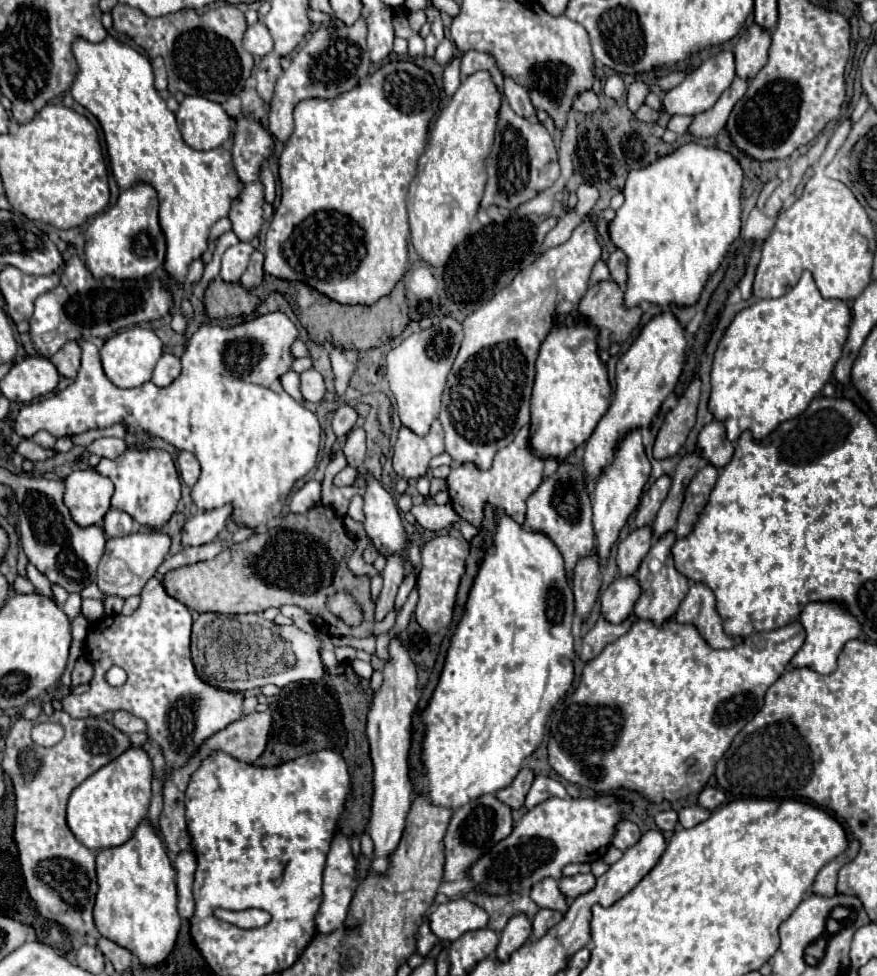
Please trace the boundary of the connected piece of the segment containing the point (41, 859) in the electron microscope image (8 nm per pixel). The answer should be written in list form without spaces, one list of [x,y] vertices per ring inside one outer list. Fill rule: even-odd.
[[[55,711],[55,715],[43,715],[37,721],[25,721],[17,719],[17,723],[11,727],[7,735],[5,755],[3,755],[3,769],[13,779],[13,789],[17,797],[17,815],[15,815],[15,833],[13,839],[17,843],[21,873],[25,879],[25,887],[29,897],[35,901],[37,911],[41,917],[57,921],[67,931],[75,931],[79,935],[95,935],[95,923],[93,923],[93,905],[95,905],[95,893],[97,893],[97,879],[95,879],[95,855],[81,845],[75,835],[69,831],[65,821],[65,807],[71,791],[77,787],[77,771],[81,761],[87,765],[87,753],[99,753],[101,755],[101,767],[117,759],[121,753],[125,753],[131,747],[131,739],[107,723],[103,717],[87,717],[87,719],[73,719],[65,711]],[[39,721],[55,721],[63,725],[65,737],[55,747],[39,747],[31,739],[31,729]]]

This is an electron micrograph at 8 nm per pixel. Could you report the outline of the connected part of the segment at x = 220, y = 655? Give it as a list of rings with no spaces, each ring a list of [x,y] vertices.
[[[201,613],[193,621],[193,633],[191,633],[191,659],[195,663],[195,669],[199,677],[223,691],[229,693],[245,693],[263,685],[277,685],[285,687],[289,683],[297,681],[319,681],[325,673],[321,663],[321,647],[323,637],[315,633],[305,633],[295,625],[289,627],[277,627],[273,621],[265,621],[261,615],[247,613],[247,615],[217,615],[217,613]]]

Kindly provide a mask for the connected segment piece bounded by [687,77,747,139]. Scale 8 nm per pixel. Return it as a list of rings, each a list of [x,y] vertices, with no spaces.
[[[739,77],[729,85],[729,89],[719,97],[719,101],[715,103],[713,109],[709,109],[707,113],[695,115],[687,133],[695,139],[709,139],[715,137],[727,123],[727,117],[733,109],[733,105],[745,95],[747,91],[747,81],[739,81]]]

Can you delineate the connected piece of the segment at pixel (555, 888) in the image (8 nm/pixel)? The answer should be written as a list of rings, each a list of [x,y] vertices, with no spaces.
[[[547,877],[547,879],[543,879],[543,881],[539,881],[539,883],[533,885],[531,899],[539,907],[559,909],[561,913],[565,913],[565,909],[567,909],[565,897],[563,897],[563,893],[559,891],[559,885],[557,885],[557,879],[551,879],[551,877]]]

